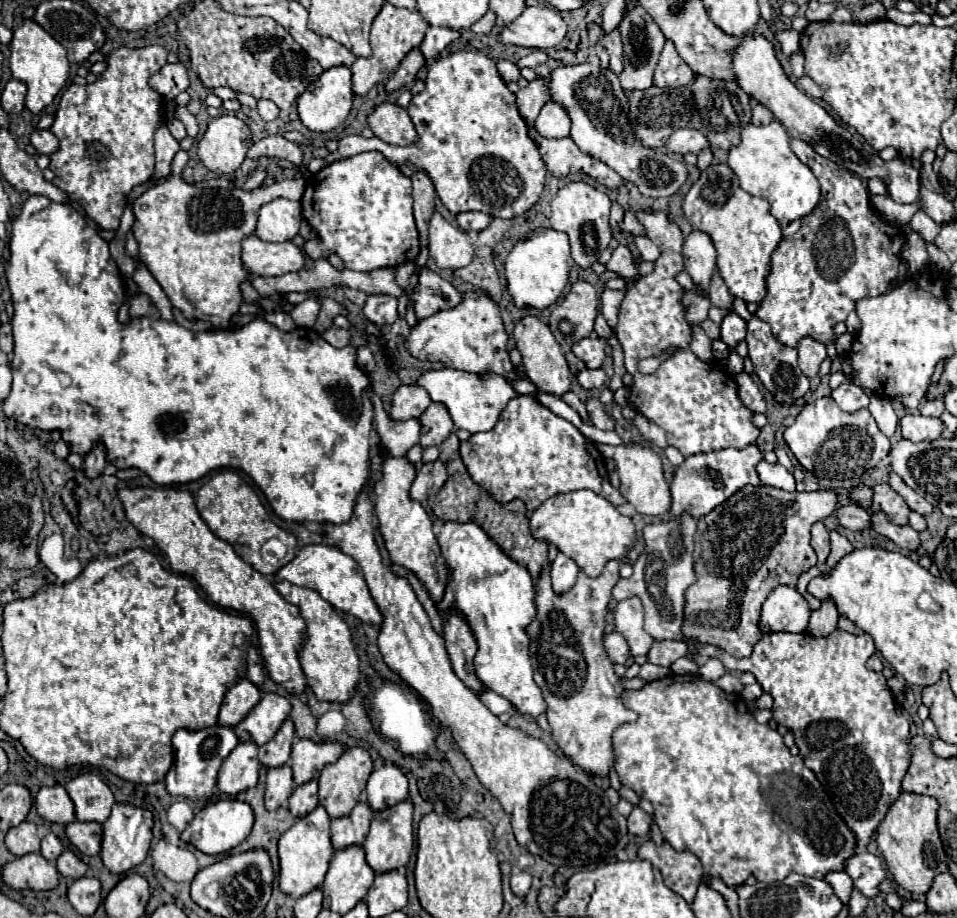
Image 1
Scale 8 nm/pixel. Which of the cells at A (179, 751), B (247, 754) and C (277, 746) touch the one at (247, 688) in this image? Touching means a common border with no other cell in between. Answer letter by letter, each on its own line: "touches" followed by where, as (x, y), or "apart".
A: touches (225, 726)
B: apart
C: apart

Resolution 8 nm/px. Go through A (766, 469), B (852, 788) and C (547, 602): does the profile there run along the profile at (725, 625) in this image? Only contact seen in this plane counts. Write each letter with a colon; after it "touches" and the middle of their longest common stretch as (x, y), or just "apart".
A: touches (777, 488)
B: touches (732, 654)
C: apart

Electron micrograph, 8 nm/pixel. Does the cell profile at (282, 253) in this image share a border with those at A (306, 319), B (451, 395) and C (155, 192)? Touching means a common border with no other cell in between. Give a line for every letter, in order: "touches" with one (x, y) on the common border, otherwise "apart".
A: apart
B: apart
C: touches (240, 254)

